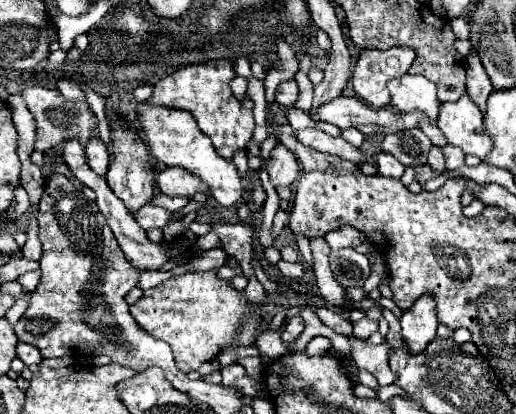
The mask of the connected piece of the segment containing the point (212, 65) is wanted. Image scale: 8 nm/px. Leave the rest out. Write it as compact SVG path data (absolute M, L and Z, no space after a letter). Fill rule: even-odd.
M215 59L215 61L179 67L171 75L157 81L153 99L157 99L159 95L161 107L189 111L197 119L199 129L213 141L215 151L223 159L233 159L233 153L237 149L245 149L255 129L253 101L249 97L245 97L245 101L237 99L229 87L231 79L235 77L237 77L235 65L229 59Z

